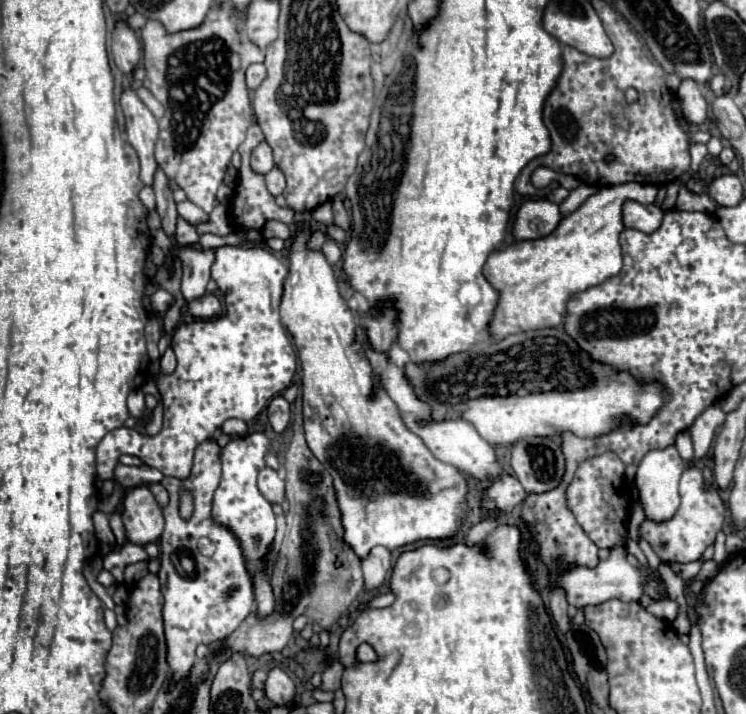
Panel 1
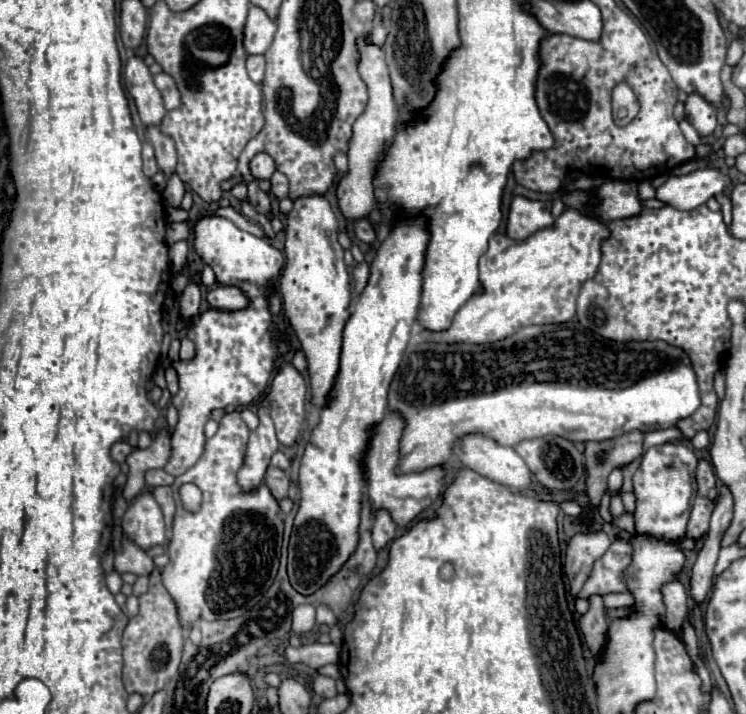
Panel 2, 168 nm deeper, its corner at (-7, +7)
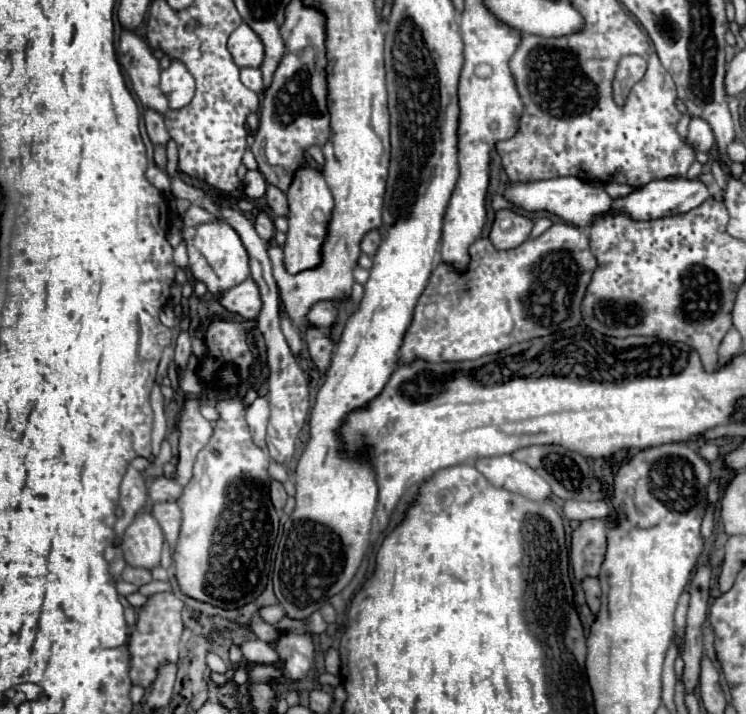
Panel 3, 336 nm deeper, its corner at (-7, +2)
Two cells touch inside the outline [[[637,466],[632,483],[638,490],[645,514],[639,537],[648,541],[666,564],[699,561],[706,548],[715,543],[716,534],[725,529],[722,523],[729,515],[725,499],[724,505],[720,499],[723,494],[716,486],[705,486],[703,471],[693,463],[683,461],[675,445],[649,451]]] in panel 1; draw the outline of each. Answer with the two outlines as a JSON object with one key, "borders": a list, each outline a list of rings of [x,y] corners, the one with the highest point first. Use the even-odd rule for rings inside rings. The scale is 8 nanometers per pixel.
{"borders":[[[[675,445],[665,447],[665,449],[653,449],[646,453],[640,464],[637,465],[637,471],[633,484],[638,490],[639,502],[642,504],[645,514],[645,520],[662,523],[665,520],[672,519],[677,513],[681,504],[679,494],[680,476],[686,470],[688,463],[683,461],[678,454]]],[[[688,463],[686,470],[680,476],[679,482],[679,494],[681,497],[681,504],[678,508],[677,513],[672,516],[672,519],[665,520],[662,523],[656,523],[651,520],[644,520],[639,527],[639,534],[641,539],[648,541],[653,547],[653,551],[658,554],[661,561],[665,561],[666,564],[669,563],[690,563],[694,561],[699,561],[702,554],[706,551],[706,548],[712,546],[716,540],[716,534],[719,531],[724,530],[725,526],[722,526],[724,523],[724,517],[728,519],[728,505],[725,503],[722,505],[723,494],[719,492],[716,486],[706,487],[704,484],[703,471],[696,467],[693,463]]]]}

